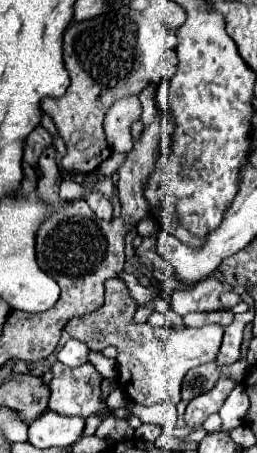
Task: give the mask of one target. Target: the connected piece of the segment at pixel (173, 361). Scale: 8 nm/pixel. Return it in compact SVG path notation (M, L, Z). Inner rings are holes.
M113 278L107 280L105 284L105 302L101 308L97 308L95 312L89 312L85 316L73 318L67 322L65 332L69 332L73 338L85 342L91 350L103 350L107 346L115 346L119 350L117 354L117 372L119 372L119 386L125 390L127 398L135 404L143 404L143 406L151 406L157 402L171 402L171 404L179 404L181 400L181 382L185 378L185 374L199 364L205 362L213 362L217 358L219 346L221 346L221 338L223 338L223 326L219 324L207 324L201 328L183 328L183 330L173 330L173 328L153 328L149 324L133 324L133 314L135 314L137 304L131 300L127 286L123 284L123 280Z

